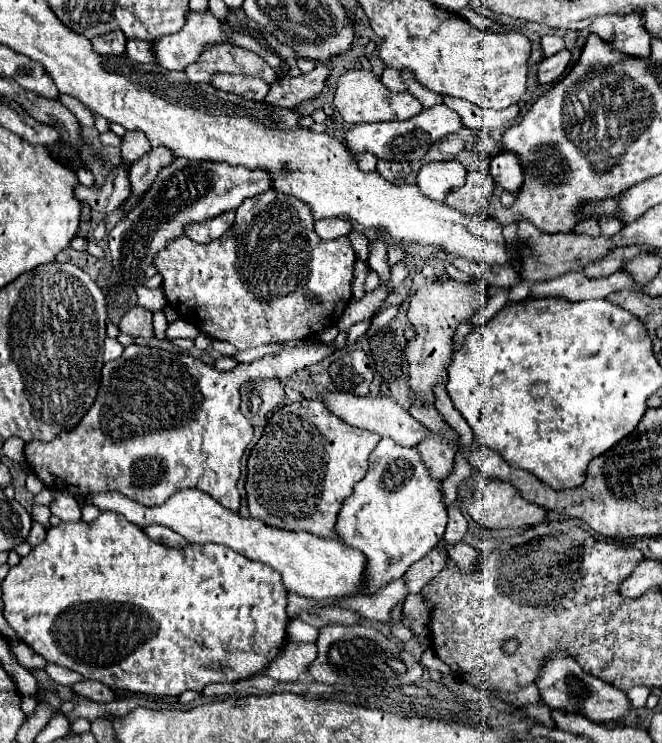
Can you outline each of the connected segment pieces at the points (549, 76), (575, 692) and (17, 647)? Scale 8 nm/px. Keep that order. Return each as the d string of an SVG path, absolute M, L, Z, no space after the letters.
M561 50L559 54L545 58L537 68L537 82L539 84L551 84L551 82L559 80L563 76L567 64L569 64L569 58L571 58L569 50Z
M555 654L551 656L537 680L539 692L543 702L553 708L553 710L565 710L565 712L575 712L575 714L583 714L585 718L593 720L593 722L611 722L611 720L619 720L625 714L629 714L633 710L631 700L627 698L625 692L619 692L617 688L607 686L603 680L589 676L587 672L583 672L579 668L579 664L565 656L565 654Z
M23 641L15 643L18 644L11 644L10 648L22 666L25 666L28 670L45 668L48 662L42 656L35 653L29 645Z

